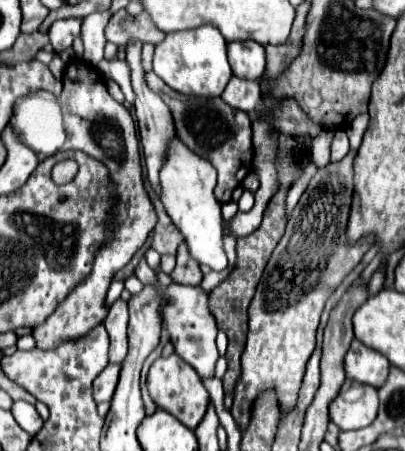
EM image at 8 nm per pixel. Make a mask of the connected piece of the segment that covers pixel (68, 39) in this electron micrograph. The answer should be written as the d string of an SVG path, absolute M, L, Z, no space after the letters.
M60 19L60 21L52 23L48 37L50 37L50 43L56 53L60 53L72 45L72 41L80 35L80 25L82 25L80 19Z

